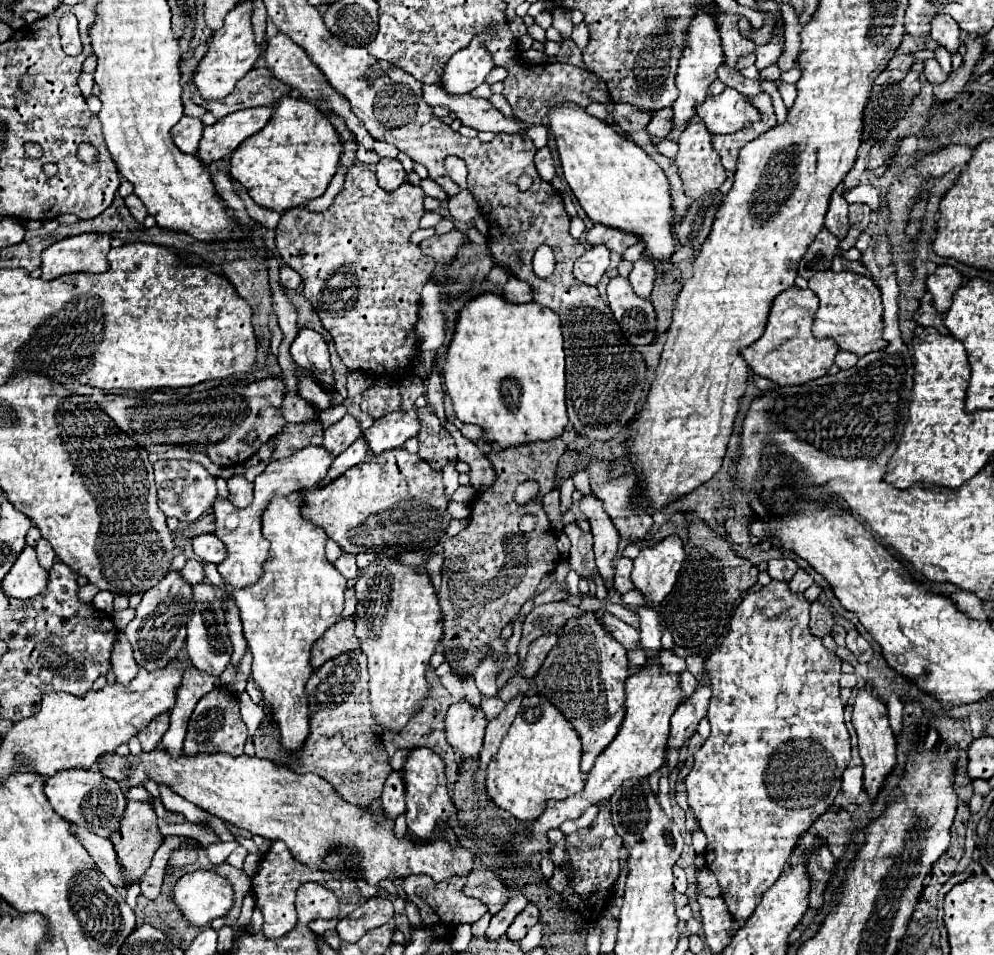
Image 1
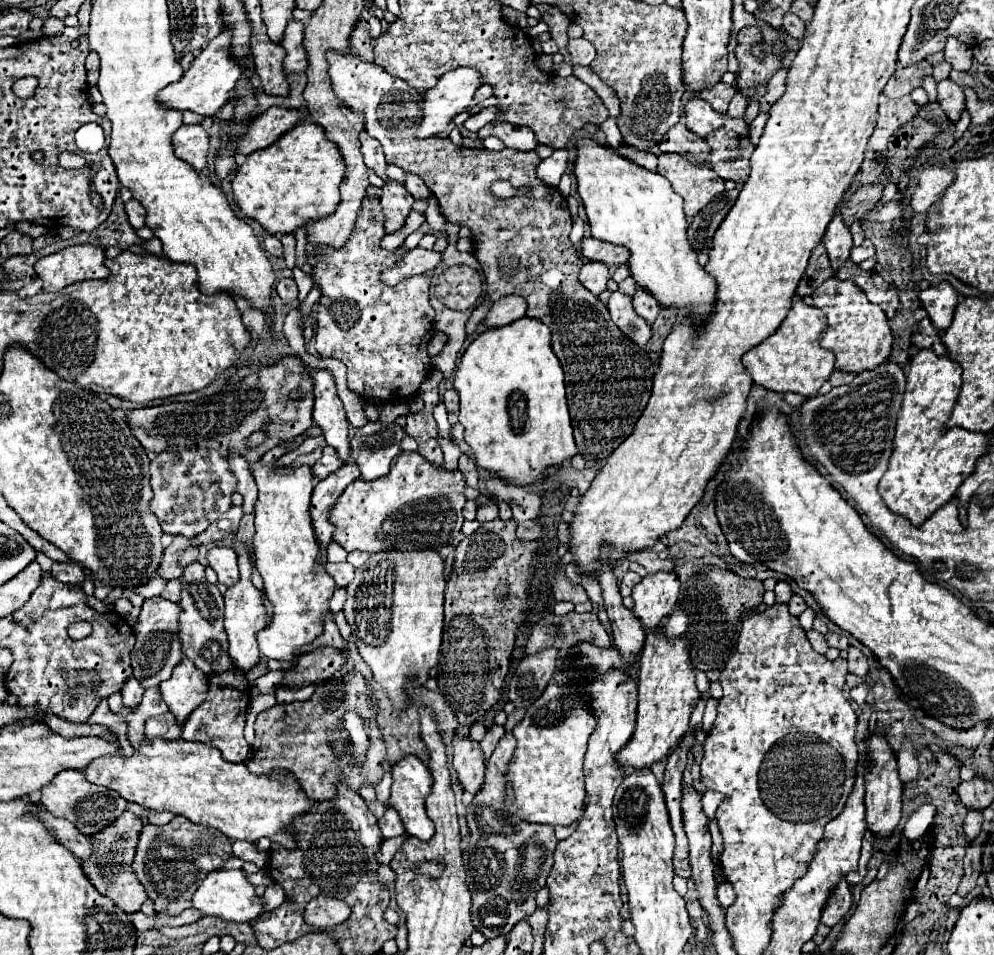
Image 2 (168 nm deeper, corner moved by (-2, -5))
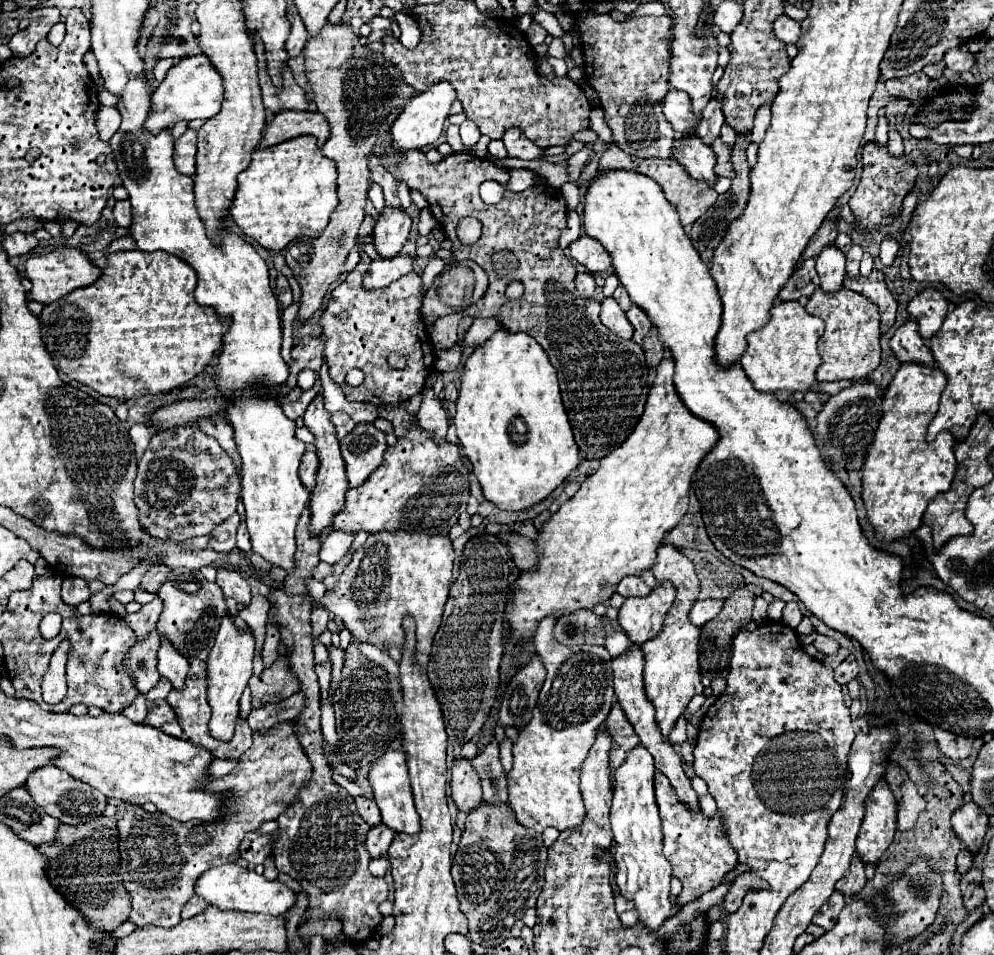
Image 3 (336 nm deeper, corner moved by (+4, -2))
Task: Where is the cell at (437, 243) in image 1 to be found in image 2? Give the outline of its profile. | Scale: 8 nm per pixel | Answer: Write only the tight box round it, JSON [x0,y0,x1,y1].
[381,248,441,284]

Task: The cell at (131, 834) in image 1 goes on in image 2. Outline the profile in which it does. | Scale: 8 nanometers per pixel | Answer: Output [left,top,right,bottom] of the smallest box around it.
[81,812,147,914]

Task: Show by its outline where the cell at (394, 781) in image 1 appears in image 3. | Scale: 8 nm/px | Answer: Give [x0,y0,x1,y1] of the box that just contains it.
[365,823,395,857]

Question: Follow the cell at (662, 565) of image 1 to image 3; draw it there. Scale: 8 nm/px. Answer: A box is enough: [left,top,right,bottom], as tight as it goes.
[619,581,675,643]

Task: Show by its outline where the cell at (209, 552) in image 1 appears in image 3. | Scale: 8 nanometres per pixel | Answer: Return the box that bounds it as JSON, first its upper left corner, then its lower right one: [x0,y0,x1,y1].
[215,567,251,603]

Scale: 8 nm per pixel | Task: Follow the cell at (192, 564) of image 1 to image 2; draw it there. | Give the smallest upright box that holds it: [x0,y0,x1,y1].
[161,578,181,602]

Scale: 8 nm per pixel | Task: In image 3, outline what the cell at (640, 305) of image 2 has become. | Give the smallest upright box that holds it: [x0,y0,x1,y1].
[627,305,651,345]

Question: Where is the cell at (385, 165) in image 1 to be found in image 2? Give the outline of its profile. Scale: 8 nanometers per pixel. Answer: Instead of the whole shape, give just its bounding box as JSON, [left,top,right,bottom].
[381,180,413,234]

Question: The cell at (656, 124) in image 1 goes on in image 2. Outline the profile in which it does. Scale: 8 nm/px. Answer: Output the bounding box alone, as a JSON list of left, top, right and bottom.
[657,122,711,164]

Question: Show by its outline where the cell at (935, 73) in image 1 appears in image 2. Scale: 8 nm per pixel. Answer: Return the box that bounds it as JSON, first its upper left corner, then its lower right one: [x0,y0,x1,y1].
[937,80,965,122]

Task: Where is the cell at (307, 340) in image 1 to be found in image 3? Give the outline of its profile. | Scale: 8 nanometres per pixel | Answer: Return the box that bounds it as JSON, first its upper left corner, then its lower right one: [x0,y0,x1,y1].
[303,393,349,535]

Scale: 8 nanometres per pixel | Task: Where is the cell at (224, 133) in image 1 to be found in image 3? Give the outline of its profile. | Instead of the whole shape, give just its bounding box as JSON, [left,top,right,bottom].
[259,111,329,149]

